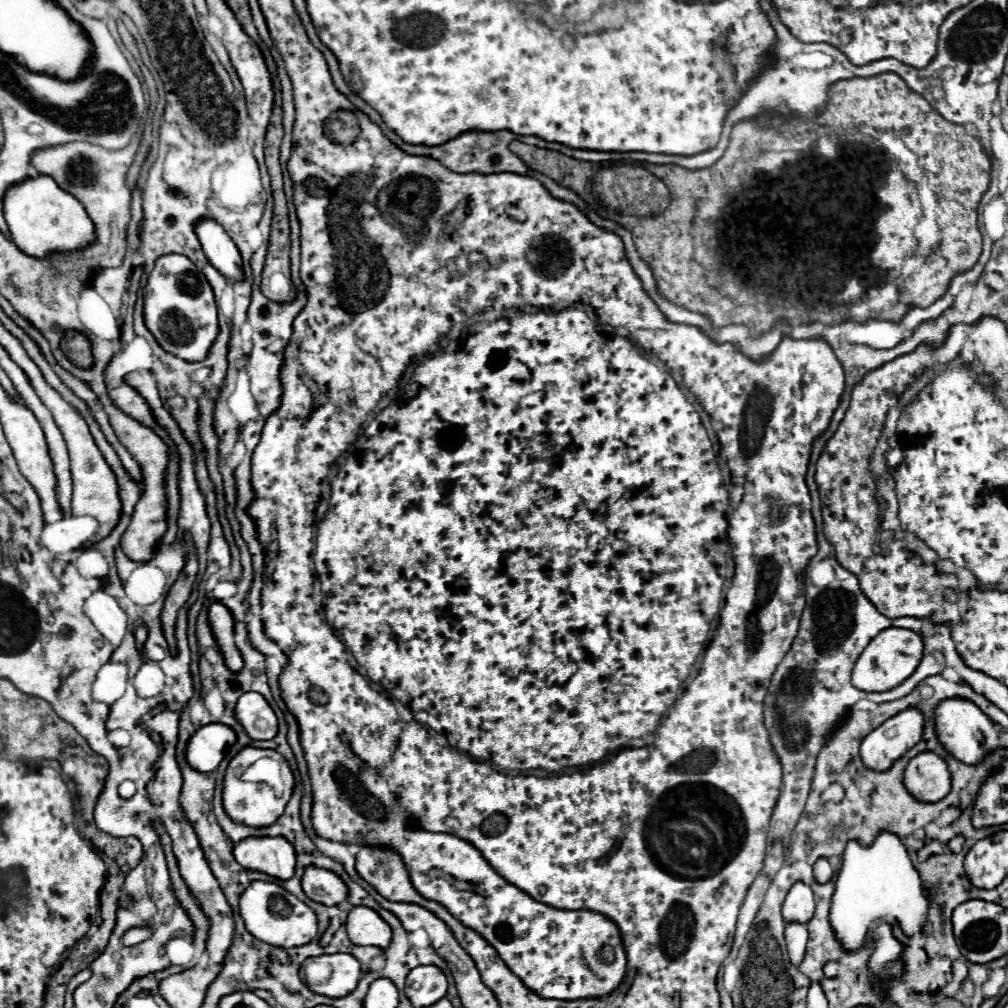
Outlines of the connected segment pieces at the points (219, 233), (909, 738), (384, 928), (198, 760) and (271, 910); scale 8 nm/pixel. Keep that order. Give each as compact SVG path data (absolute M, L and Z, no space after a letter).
M201 220L195 230L197 230L197 238L199 238L209 262L225 278L243 282L245 272L243 272L243 264L241 264L241 254L239 254L235 242L229 238L229 234L213 220Z
M915 708L899 712L883 722L861 742L861 760L869 770L889 770L923 734L923 714Z
M355 906L347 918L347 934L353 944L387 948L391 942L391 926L367 906Z
M207 724L191 736L187 744L187 762L197 772L213 772L223 762L227 746L235 742L235 732L225 724Z
M251 882L251 886L241 894L239 910L245 920L247 930L261 942L281 946L281 948L293 948L309 944L317 936L317 916L315 912L301 902L297 896L281 888L273 882Z

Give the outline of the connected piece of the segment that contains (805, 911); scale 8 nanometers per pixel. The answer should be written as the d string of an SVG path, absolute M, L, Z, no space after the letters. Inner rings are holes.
M797 882L785 902L783 902L783 918L785 922L799 922L799 924L807 924L815 914L815 900L813 900L813 892L807 884Z

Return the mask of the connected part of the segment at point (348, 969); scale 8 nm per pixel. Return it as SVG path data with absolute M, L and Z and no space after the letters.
M323 954L317 958L309 958L309 960L331 966L331 978L327 982L307 982L307 986L315 994L325 994L329 998L347 996L349 992L355 990L361 978L359 962L351 954Z

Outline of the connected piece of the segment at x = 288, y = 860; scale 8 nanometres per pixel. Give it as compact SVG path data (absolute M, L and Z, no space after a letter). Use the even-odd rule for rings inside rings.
M283 836L245 838L235 844L233 854L245 870L265 872L279 880L289 880L295 874L295 848Z

